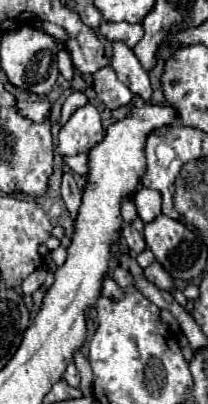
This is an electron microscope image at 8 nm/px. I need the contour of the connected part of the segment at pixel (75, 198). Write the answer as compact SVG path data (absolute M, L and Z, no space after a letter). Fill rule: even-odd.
M64 171L64 173L62 173L62 187L60 187L60 191L62 191L62 199L64 199L64 203L66 203L68 211L70 211L70 215L76 217L78 207L80 207L82 191L78 189L76 179L74 179L74 175L72 175L70 171Z

